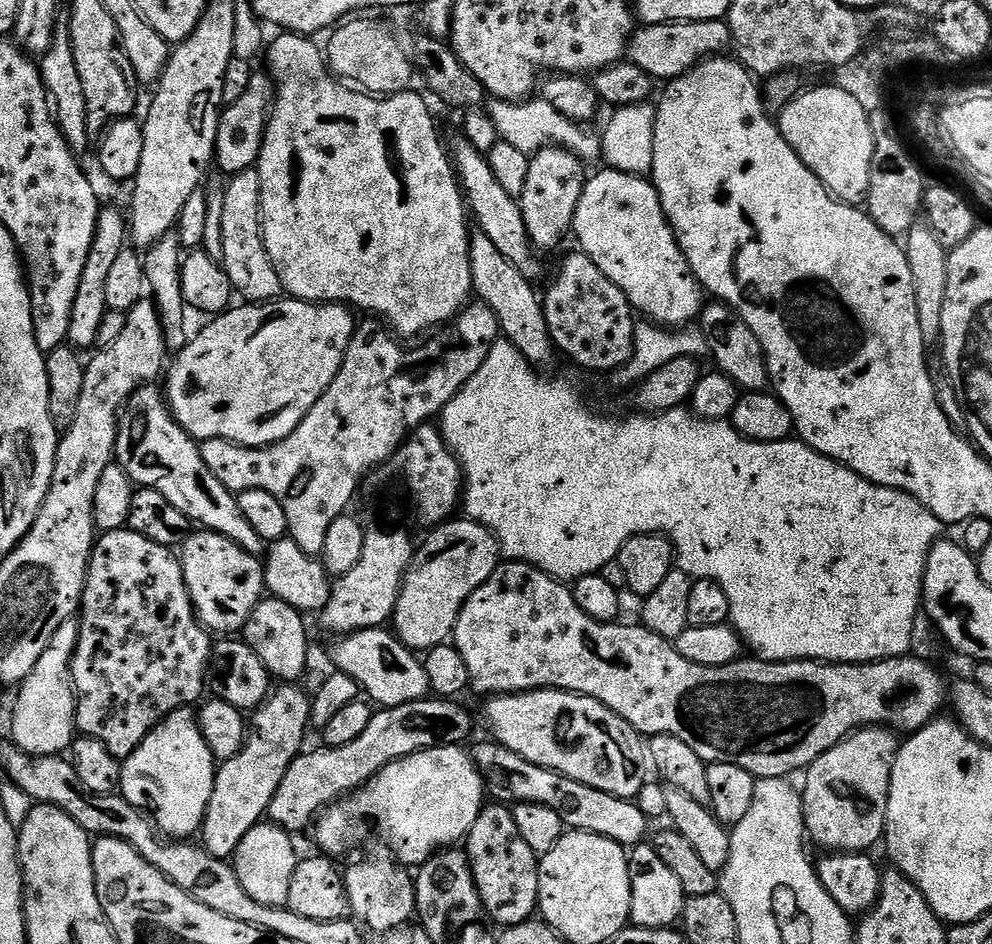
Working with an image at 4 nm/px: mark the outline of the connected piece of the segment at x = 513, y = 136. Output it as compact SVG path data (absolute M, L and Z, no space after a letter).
M496 98L492 105L487 105L488 117L498 129L500 139L510 142L529 154L535 154L546 147L566 148L581 160L591 161L591 156L601 152L604 164L616 172L631 172L633 176L647 177L654 166L654 126L656 125L656 109L651 103L631 104L625 108L617 108L611 114L604 133L600 136L600 144L592 132L587 132L583 123L567 120L550 102L543 98L524 98L517 102L512 98Z

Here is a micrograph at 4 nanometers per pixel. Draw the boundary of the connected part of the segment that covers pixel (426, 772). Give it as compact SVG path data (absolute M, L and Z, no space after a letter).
M442 744L438 748L422 750L401 760L390 762L374 778L370 778L347 798L337 800L325 808L314 824L319 851L332 858L341 858L351 848L364 844L368 835L375 830L388 843L387 851L405 866L419 866L441 850L451 849L465 839L468 831L478 820L478 814L486 806L486 789L476 763L467 751L455 744Z

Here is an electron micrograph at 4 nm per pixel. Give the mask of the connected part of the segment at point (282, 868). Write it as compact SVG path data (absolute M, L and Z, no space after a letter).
M271 822L255 824L242 838L234 857L234 867L238 874L238 882L242 882L242 890L254 898L254 902L262 902L262 906L287 908L290 898L290 878L294 878L294 870L298 863L296 844L293 837L278 825Z

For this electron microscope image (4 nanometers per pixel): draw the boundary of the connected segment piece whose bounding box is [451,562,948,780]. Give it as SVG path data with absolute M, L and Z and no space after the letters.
M504 562L494 570L494 574L490 574L490 578L486 582L482 582L482 586L478 586L478 590L474 590L474 594L470 594L470 598L464 603L458 614L458 622L456 629L452 631L451 639L455 643L458 654L462 654L462 662L466 662L468 688L471 691L476 691L478 695L484 696L483 698L541 690L576 692L580 696L589 696L602 702L611 712L618 714L631 728L635 728L645 737L670 734L674 738L682 738L682 742L686 742L686 746L690 746L690 750L694 750L694 754L698 754L698 758L702 758L705 764L742 766L742 770L746 770L750 775L761 780L779 780L791 777L791 772L798 771L797 773L799 773L801 770L806 770L817 758L826 754L826 750L830 750L835 744L841 744L847 736L851 736L853 732L865 726L883 726L900 734L911 734L919 728L925 728L941 715L940 707L943 706L944 695L948 692L943 678L926 661L915 660L915 655L912 654L895 660L876 660L873 664L826 664L815 660L773 662L759 658L741 658L734 664L711 668L686 662L686 658L682 658L682 654L678 654L673 641L662 639L661 636L654 634L639 623L636 623L637 625L624 623L603 624L590 618L580 609L578 602L574 602L572 589L567 583L558 581L545 572L539 572L537 568L531 568L528 564Z

